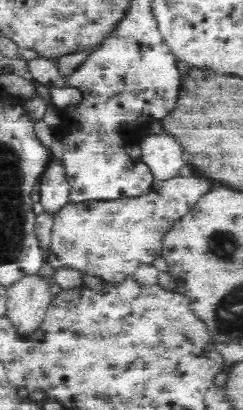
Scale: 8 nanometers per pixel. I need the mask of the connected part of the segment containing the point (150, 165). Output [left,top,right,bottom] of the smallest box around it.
[139,134,187,181]

